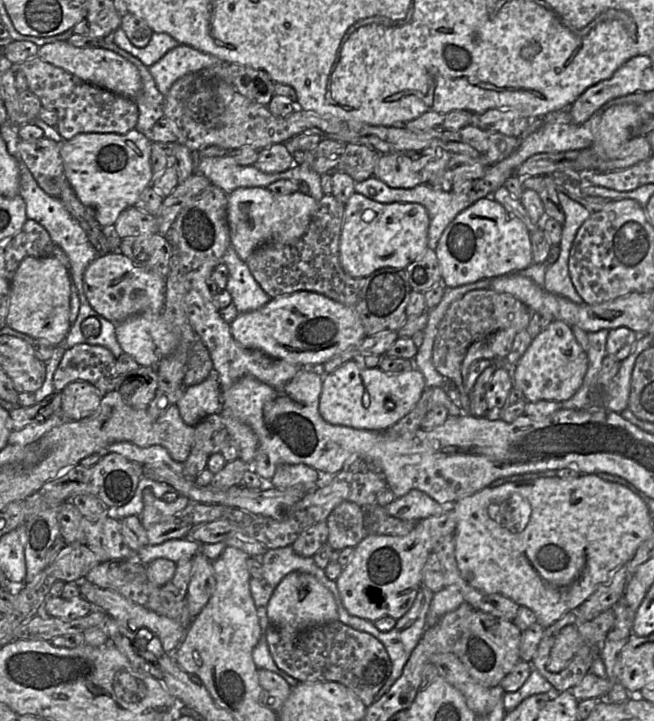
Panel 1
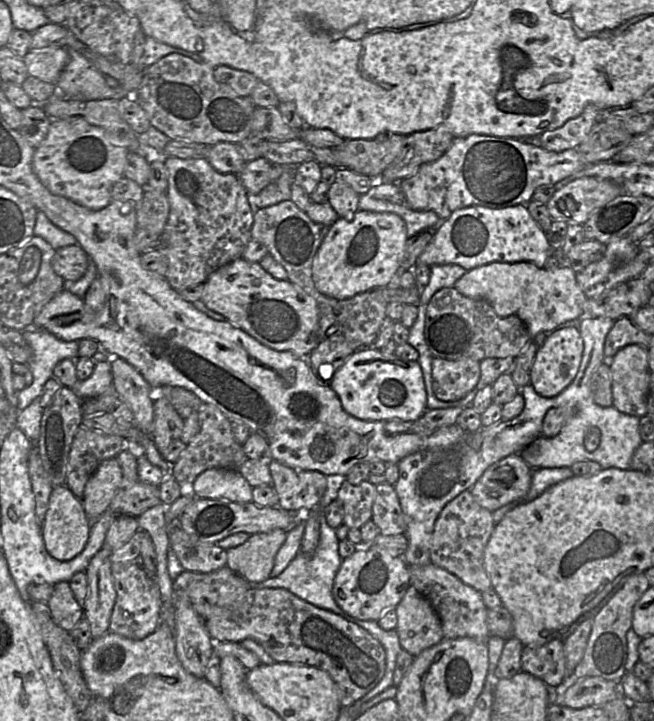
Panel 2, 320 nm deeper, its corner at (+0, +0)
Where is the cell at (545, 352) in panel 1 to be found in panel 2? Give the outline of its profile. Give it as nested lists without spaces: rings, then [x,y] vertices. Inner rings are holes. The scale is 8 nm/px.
[[[568,326],[556,329],[548,335],[544,344],[537,349],[530,372],[535,391],[542,397],[555,397],[560,394],[576,377],[584,352],[584,342],[579,328]]]

